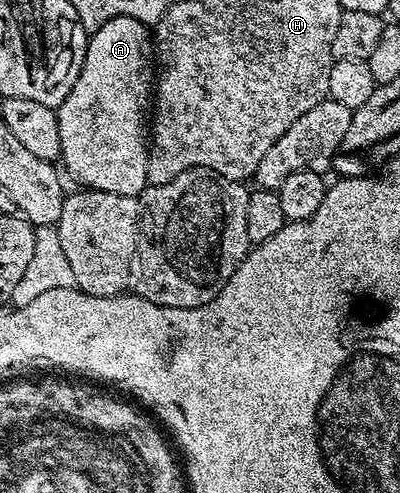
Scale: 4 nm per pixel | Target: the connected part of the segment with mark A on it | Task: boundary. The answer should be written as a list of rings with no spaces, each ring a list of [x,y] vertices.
[[[113,17],[90,32],[87,52],[77,81],[57,108],[61,163],[76,179],[76,184],[92,191],[108,191],[118,195],[140,196],[149,185],[149,84],[153,79],[153,35],[148,24],[133,17]]]

